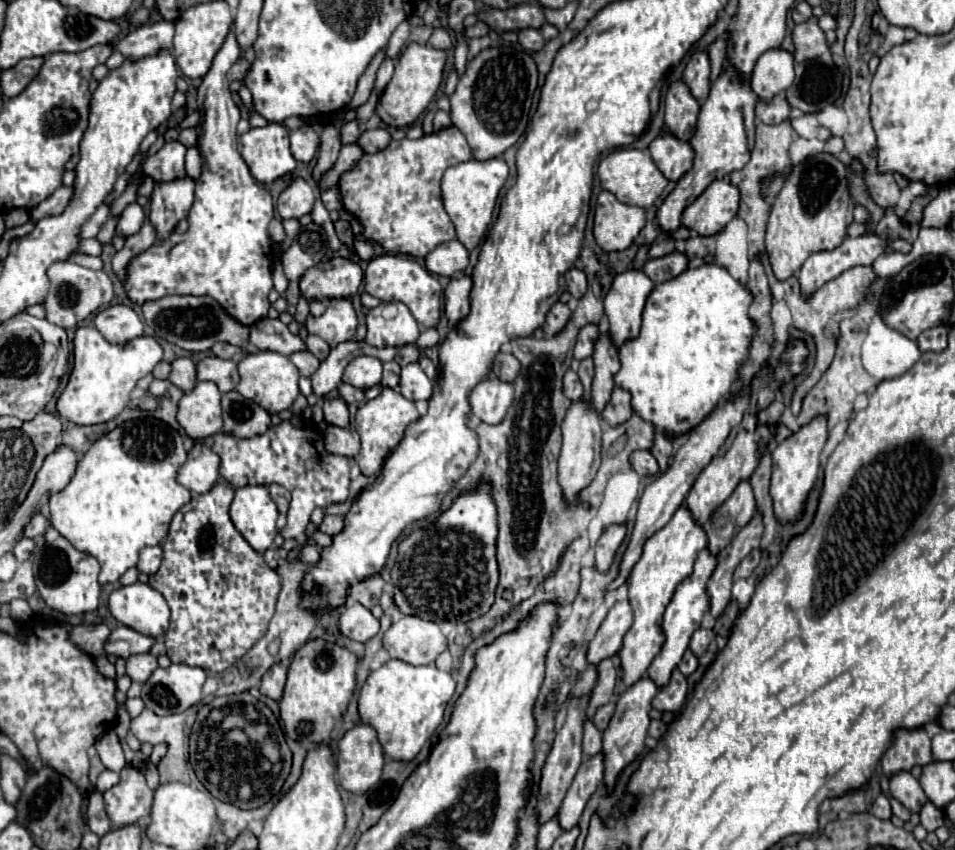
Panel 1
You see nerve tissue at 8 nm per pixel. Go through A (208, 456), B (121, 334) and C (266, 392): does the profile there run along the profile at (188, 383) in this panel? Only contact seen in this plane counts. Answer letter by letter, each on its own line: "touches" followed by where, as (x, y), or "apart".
A: apart
B: apart
C: apart

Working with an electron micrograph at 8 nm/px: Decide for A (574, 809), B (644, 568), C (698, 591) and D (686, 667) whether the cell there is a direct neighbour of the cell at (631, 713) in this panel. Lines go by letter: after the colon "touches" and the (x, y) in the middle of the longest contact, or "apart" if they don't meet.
A: touches (603, 767)
B: touches (635, 682)
C: touches (653, 679)
D: apart

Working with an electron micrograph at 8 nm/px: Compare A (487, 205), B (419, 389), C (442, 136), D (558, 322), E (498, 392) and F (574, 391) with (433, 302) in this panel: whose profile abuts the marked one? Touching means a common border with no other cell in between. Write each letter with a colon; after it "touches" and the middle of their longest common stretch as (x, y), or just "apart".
A: apart
B: apart
C: touches (401, 253)
D: apart
E: apart
F: apart

